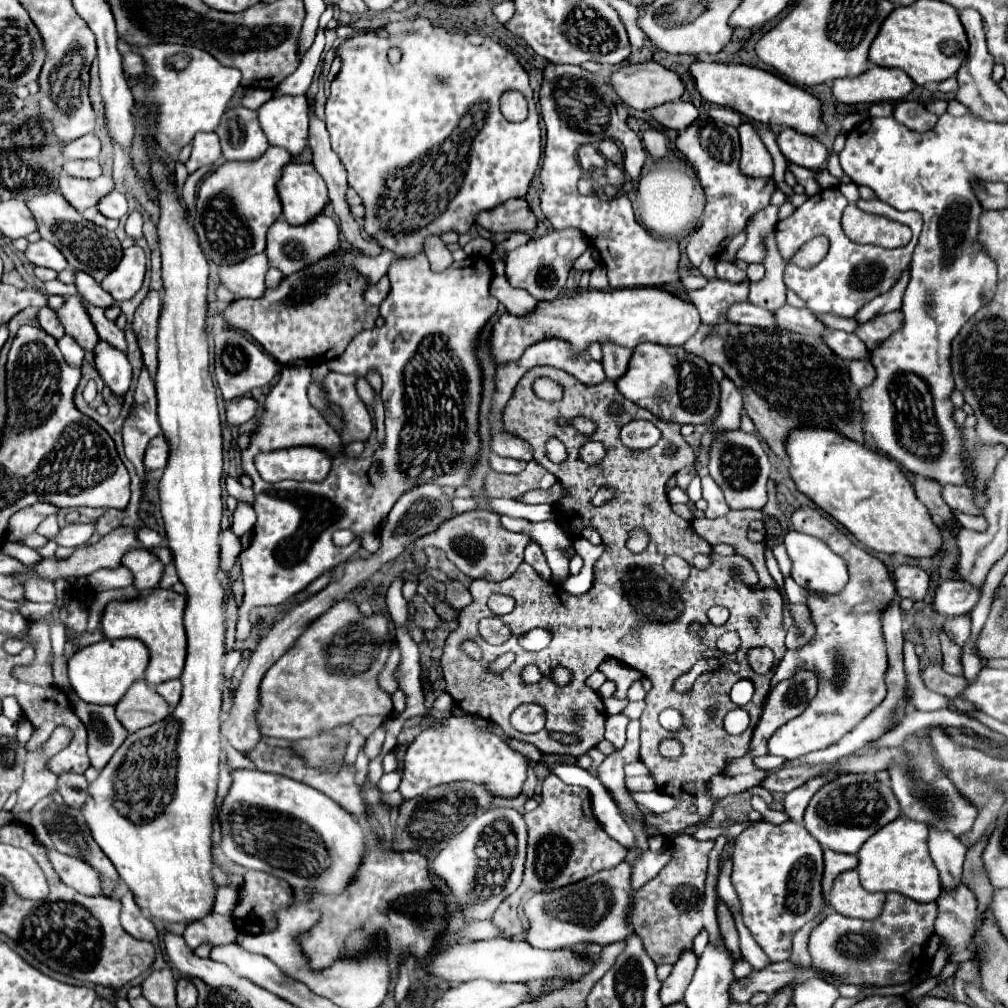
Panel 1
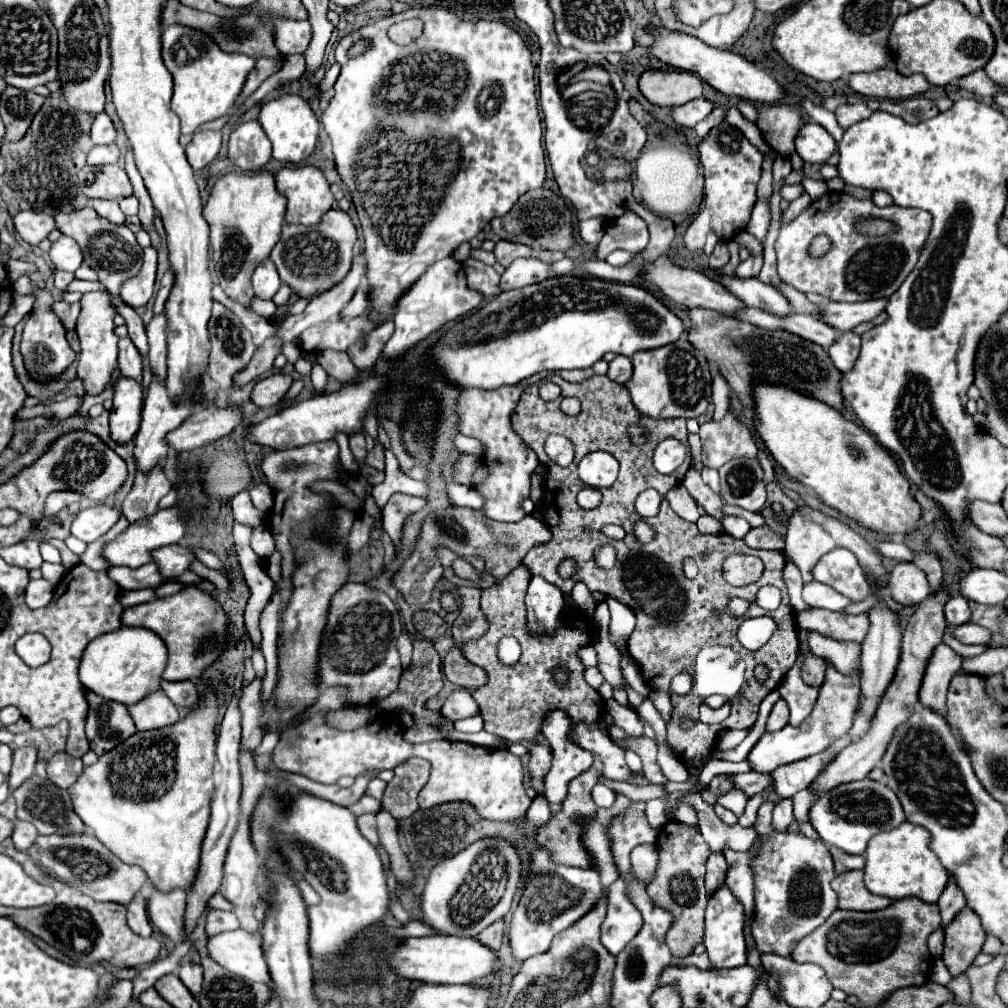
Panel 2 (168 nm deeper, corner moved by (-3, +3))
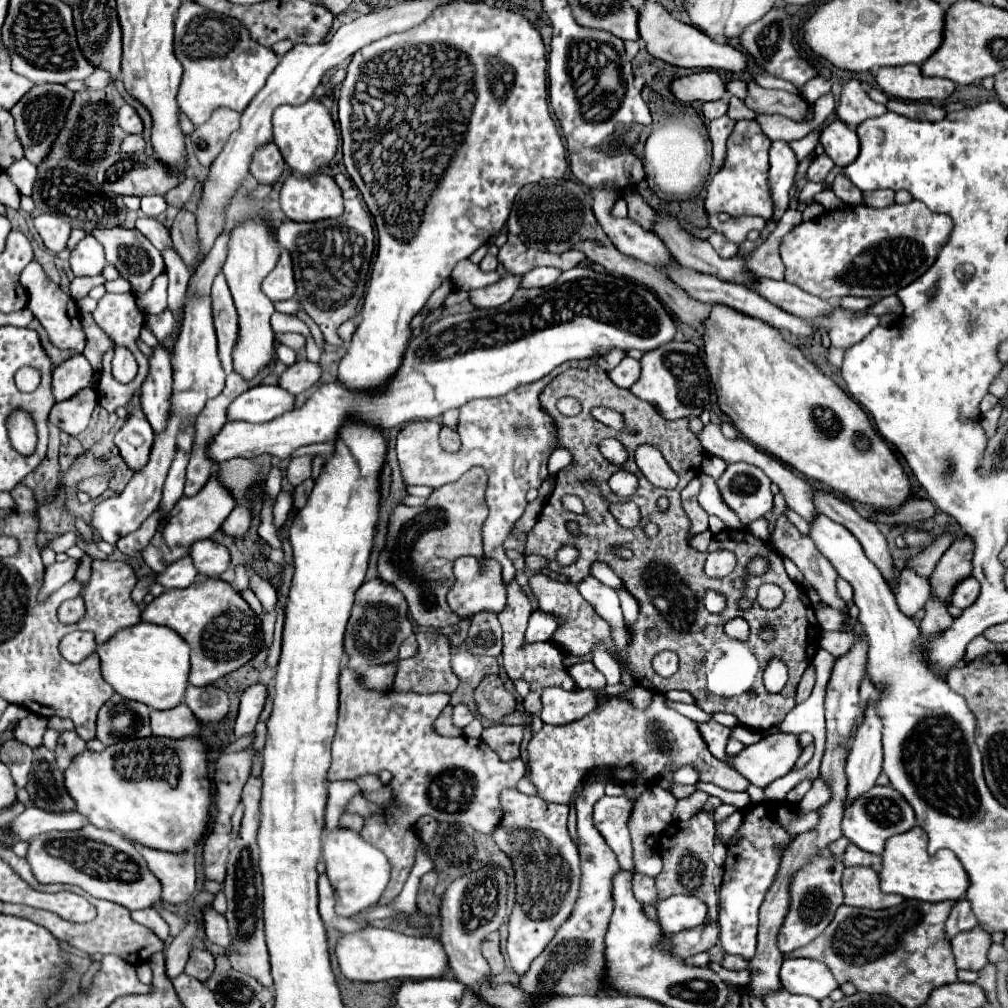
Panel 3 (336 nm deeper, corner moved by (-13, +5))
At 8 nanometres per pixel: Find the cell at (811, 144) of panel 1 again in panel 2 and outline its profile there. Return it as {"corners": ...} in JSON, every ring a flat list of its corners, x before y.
{"corners":[[805,123,795,137,797,155,805,163,825,163,835,147,835,139,817,123]]}

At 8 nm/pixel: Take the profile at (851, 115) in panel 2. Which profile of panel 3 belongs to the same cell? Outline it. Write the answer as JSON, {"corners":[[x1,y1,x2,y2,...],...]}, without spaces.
{"corners":[[847,81,843,83,837,115,843,123,849,127,857,127,867,117,877,117,887,111,885,105,879,105,869,99,869,95,863,91,859,81]]}

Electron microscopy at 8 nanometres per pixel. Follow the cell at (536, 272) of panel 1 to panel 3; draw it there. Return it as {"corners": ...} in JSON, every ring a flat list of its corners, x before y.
{"corners":[[507,275,507,277,503,277,501,281,489,285,489,287,471,291,471,293,469,293,469,303,471,303,475,309,501,307,501,305,507,303,507,301,513,297,513,293,517,291,519,279,521,279,521,277]]}

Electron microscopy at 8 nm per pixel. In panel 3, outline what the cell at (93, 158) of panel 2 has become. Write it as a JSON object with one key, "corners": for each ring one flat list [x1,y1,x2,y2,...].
{"corners":[[127,135,125,141,121,143,121,151,125,151,125,153,137,153,143,149,145,149,143,135]]}

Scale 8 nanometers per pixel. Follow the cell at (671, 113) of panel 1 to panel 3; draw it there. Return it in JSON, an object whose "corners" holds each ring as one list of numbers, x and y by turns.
{"corners":[[711,101,711,103,703,103,703,117,707,119,707,121,713,121,713,119,717,119,717,117,721,117,721,115,725,115,727,113,727,103,723,103,723,101]]}

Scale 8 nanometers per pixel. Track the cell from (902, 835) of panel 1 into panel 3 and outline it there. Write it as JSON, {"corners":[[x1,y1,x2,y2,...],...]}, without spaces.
{"corners":[[913,827,913,831,907,831,905,835,895,835,893,839,889,839,881,857,883,857,883,869,881,869,879,877,881,877,881,891,883,893,897,893,897,895,903,895,905,899,919,899,919,901,937,903,937,901,957,901,969,889,969,875,965,873,961,861,953,853,937,853,931,857,927,853,925,831,921,831,919,827]]}

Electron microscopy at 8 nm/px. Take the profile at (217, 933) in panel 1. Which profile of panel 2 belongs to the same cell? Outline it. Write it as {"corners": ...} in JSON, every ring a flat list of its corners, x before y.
{"corners":[[186,939,183,943,176,945,169,957,155,961,147,969,143,969,137,979,133,981,133,999,139,999,143,991,147,991,153,983,167,973,173,973,178,968,180,960,188,953,192,942]]}

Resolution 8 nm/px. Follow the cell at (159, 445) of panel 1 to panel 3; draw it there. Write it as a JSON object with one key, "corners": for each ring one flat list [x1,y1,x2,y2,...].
{"corners":[[255,385,239,395,229,407,229,419,245,419,249,423,261,423,275,419,287,411,293,411,295,397,279,385]]}

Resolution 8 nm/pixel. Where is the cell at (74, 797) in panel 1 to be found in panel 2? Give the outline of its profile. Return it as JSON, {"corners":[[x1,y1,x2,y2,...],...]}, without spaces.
{"corners":[[57,753,47,763,47,775,59,789,69,789,81,773,83,773,81,759,67,757,67,753]]}

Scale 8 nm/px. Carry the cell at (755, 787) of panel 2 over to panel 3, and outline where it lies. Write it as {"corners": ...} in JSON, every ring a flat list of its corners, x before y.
{"corners":[[653,693,647,709,637,709,621,697,607,697,595,711,585,715,585,719,577,719,575,723,561,727,543,725,541,731,529,739,527,755,529,781,537,787,537,797,545,803,569,805,575,789,591,775,593,769,615,771,611,775,619,783,635,779,655,783,665,767,677,771,685,765,693,765,699,771,699,781,713,783,729,791,747,791,749,787,747,779,709,753,695,721,665,705,663,693]]}

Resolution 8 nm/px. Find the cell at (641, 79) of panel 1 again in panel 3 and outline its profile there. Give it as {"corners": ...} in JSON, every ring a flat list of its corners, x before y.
{"corners":[[699,71,675,79,671,83,671,91,683,103,719,101,725,93,725,83,717,71]]}

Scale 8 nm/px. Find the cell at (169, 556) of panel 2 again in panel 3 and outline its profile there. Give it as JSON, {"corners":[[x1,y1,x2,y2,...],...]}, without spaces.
{"corners":[[213,539,193,543,189,555,193,557,197,571,207,577,219,577,231,565,231,555,229,555,227,547,215,543]]}

